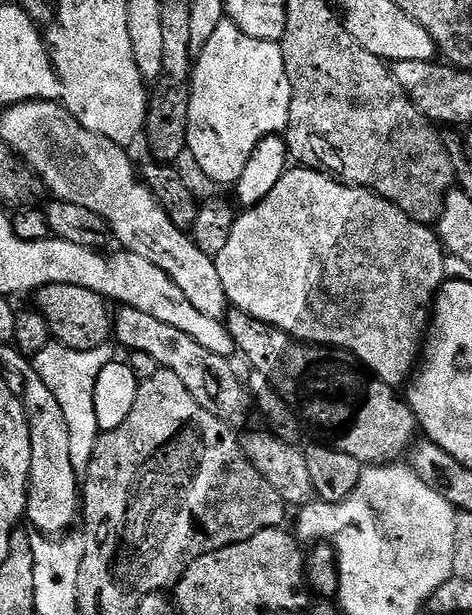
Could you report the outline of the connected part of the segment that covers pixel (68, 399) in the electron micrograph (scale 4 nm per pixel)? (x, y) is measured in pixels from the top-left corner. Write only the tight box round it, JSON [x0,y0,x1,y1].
[32,341,115,473]

